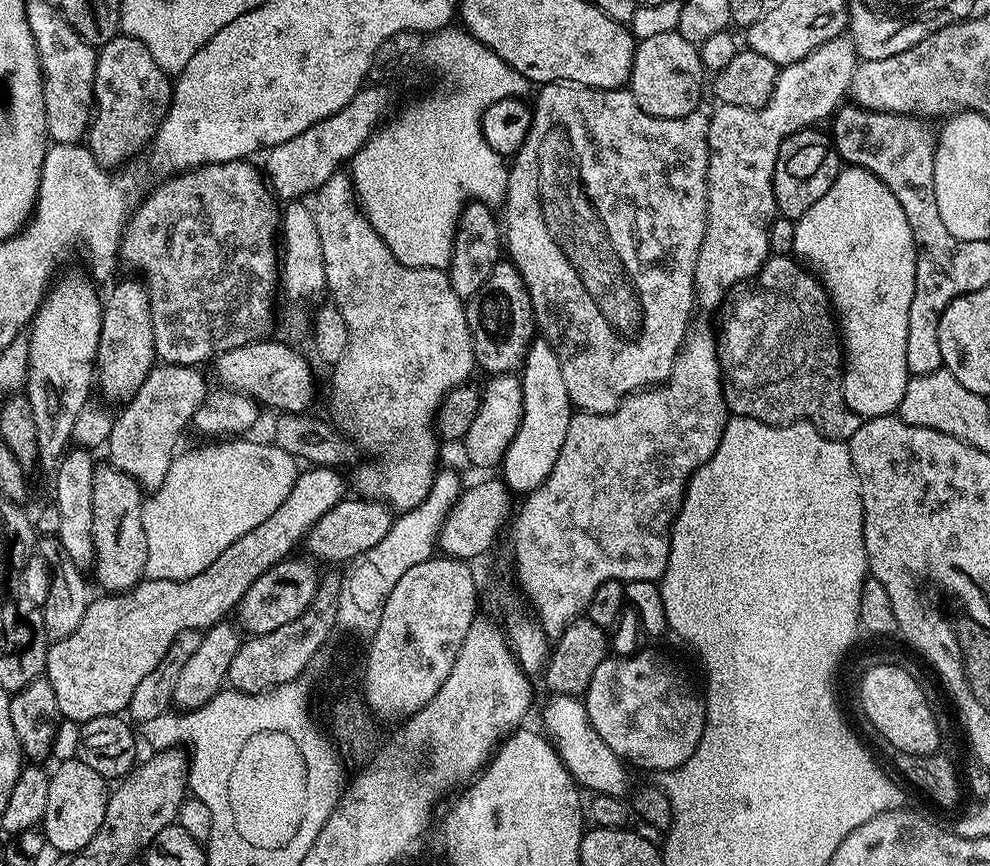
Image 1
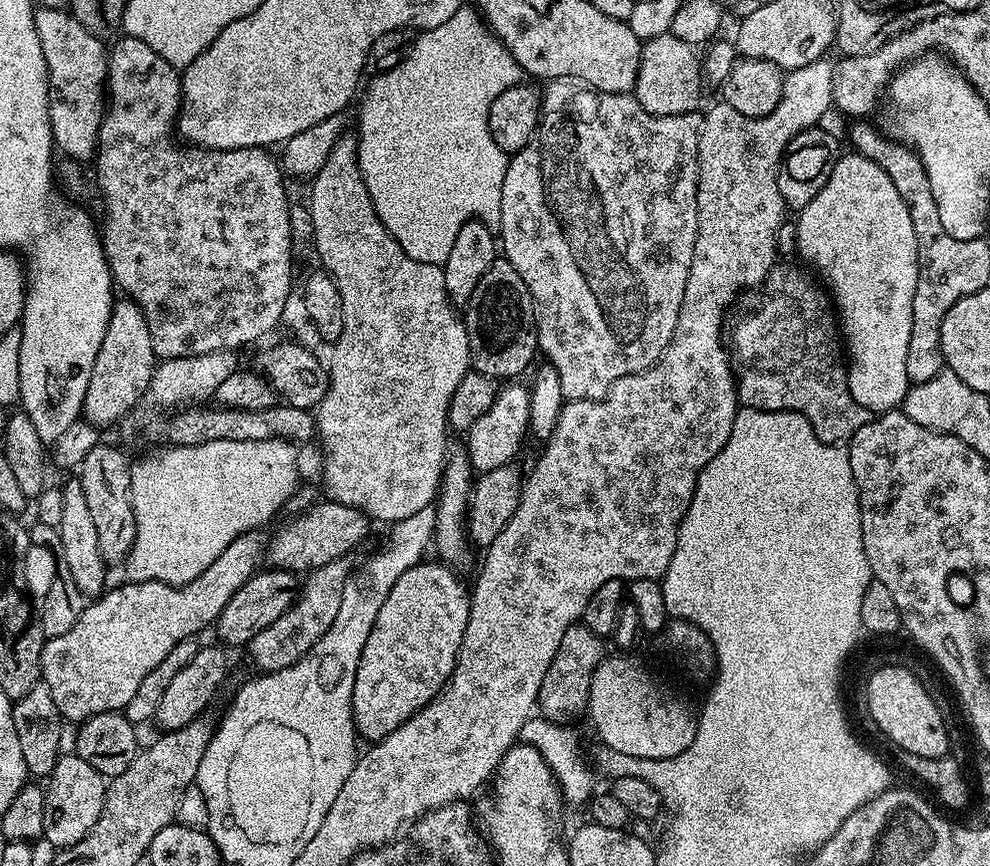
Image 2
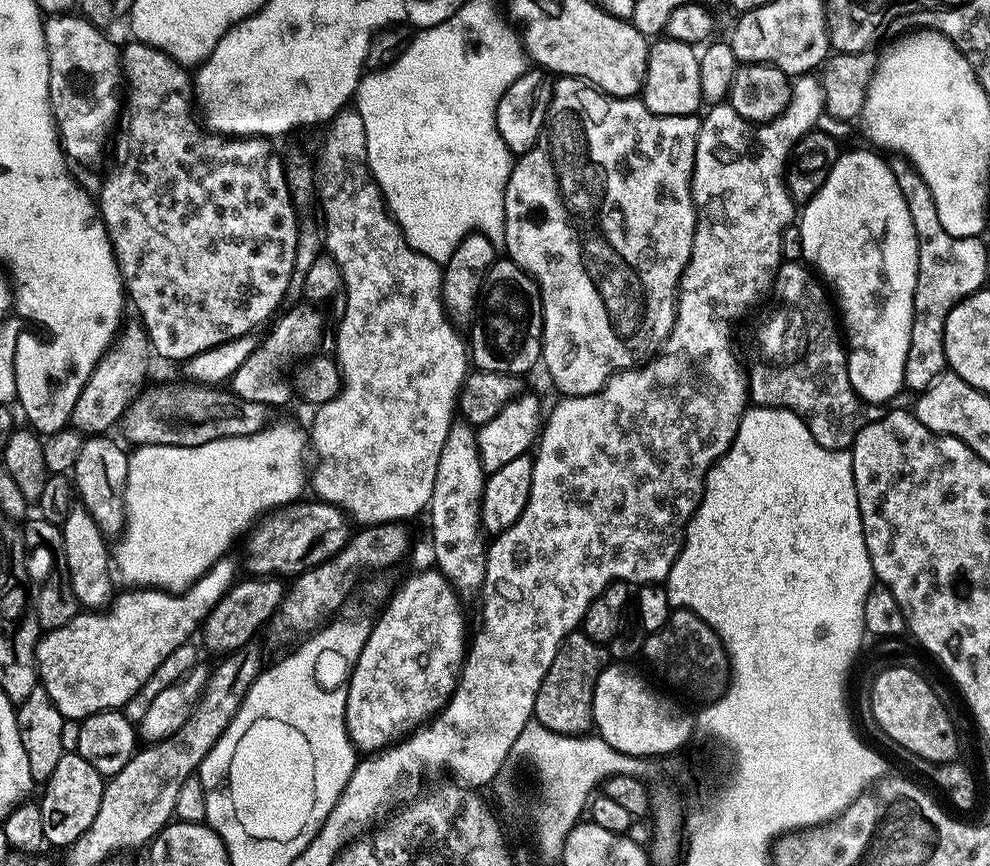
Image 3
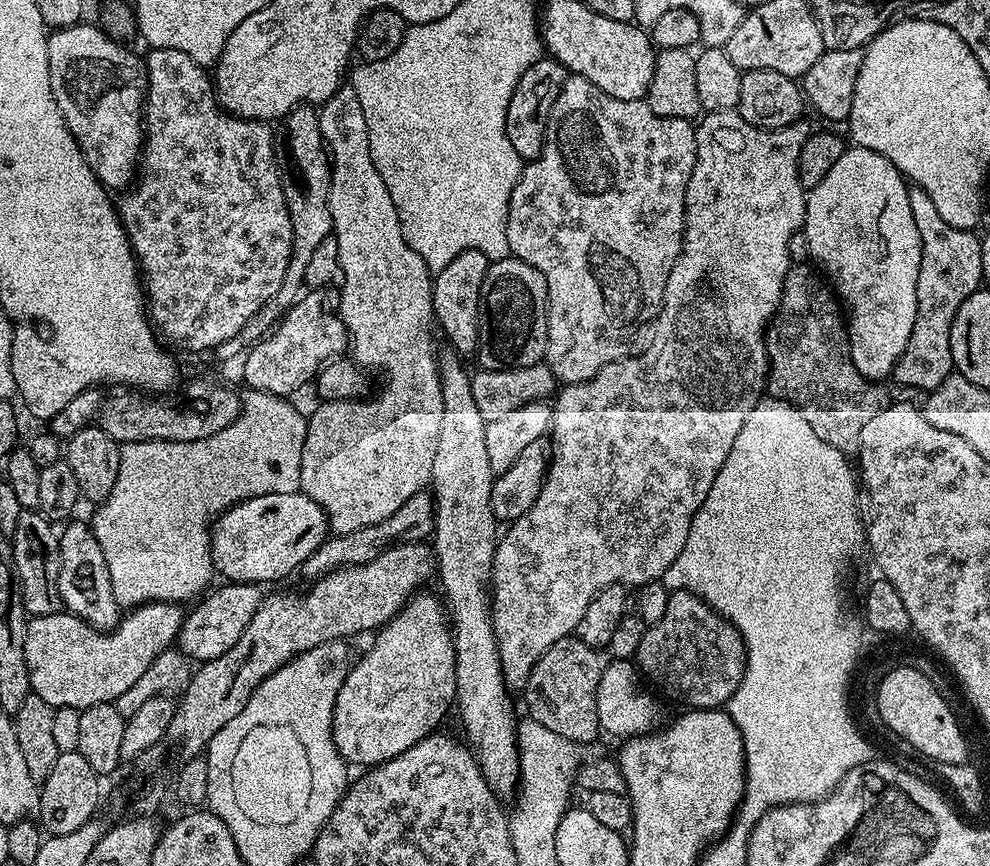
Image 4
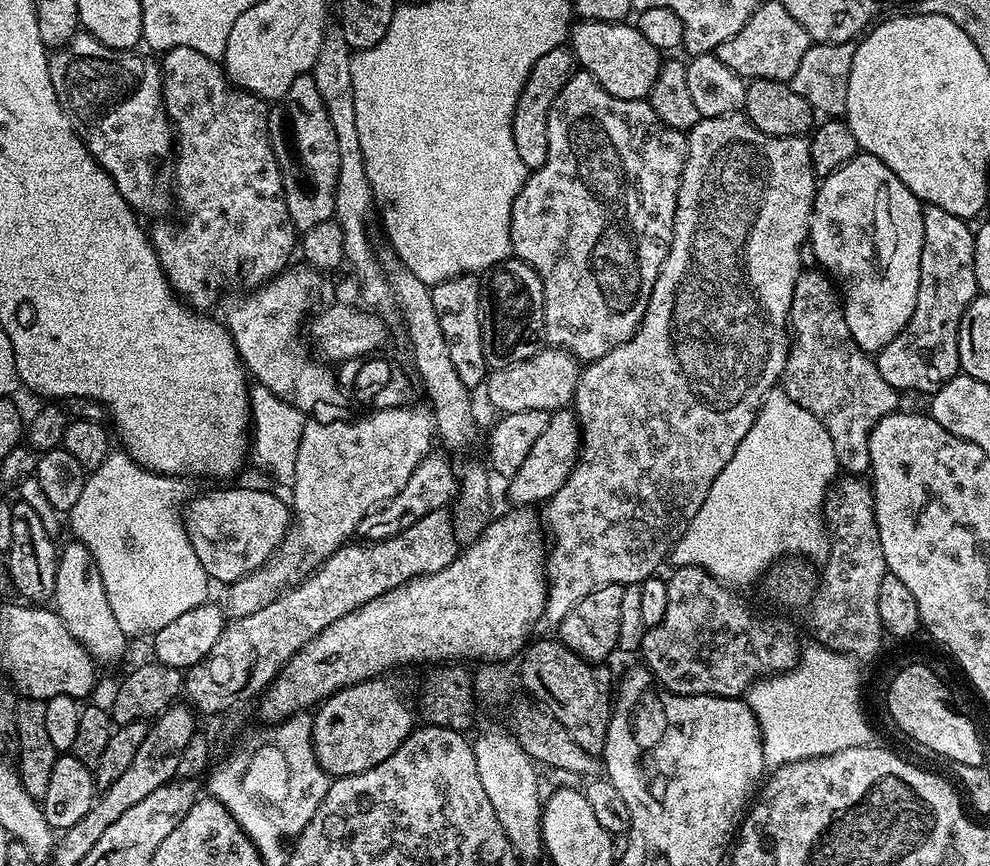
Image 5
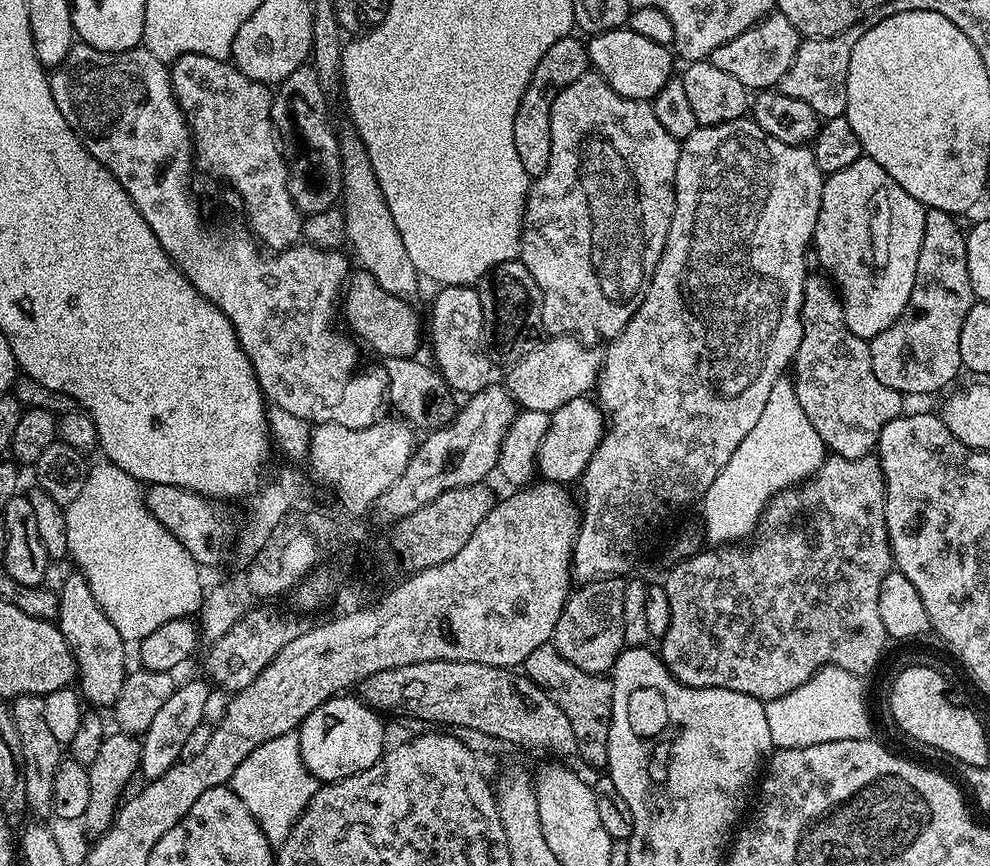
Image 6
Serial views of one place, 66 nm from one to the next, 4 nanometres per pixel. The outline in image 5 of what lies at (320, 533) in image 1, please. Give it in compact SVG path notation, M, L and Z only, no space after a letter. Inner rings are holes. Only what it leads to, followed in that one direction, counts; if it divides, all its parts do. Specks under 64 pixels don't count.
M220 488L217 492L195 496L187 501L184 528L202 570L220 586L233 584L262 567L279 550L294 521L287 499L279 500L274 493L263 492L260 488Z

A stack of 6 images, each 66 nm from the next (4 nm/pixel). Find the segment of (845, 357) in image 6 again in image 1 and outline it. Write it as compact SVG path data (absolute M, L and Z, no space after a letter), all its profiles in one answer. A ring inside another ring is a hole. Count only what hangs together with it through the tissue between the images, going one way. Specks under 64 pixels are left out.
M769 255L761 266L759 272L749 280L738 282L724 295L723 302L718 309L720 315L720 332L718 328L718 355L720 357L720 370L724 385L724 405L728 407L732 416L748 416L751 420L761 420L763 424L795 424L804 421L813 424L824 436L832 440L847 442L852 437L854 430L862 422L857 412L846 406L844 397L844 369L842 367L842 340L838 335L838 324L834 319L834 309L829 301L824 285L799 259L792 256Z

